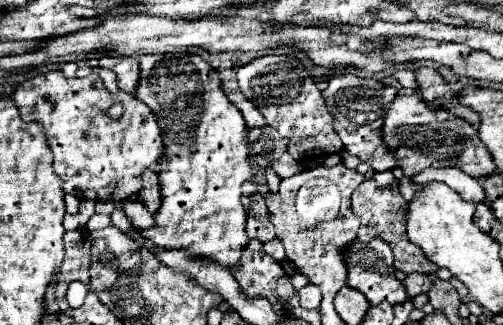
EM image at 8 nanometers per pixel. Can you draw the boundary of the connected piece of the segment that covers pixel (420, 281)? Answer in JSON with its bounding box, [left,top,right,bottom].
[403,273,431,297]

